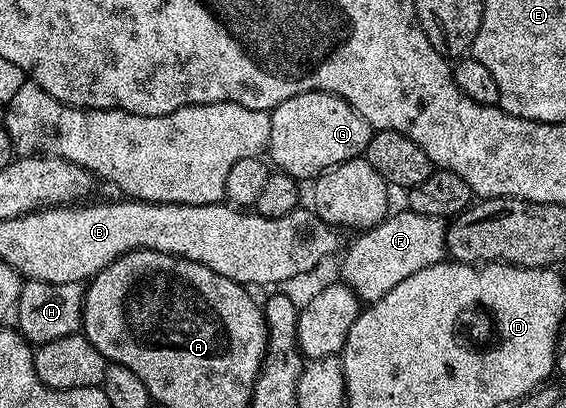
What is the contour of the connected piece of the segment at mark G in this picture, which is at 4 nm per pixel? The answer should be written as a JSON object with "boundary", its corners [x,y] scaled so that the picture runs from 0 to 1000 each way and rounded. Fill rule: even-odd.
{"boundary":[[[569,223],[507,238],[507,248],[482,265],[475,294],[479,336],[472,377],[482,387],[481,407],[527,444],[551,444],[606,395],[640,387],[663,324],[613,248]]]}

